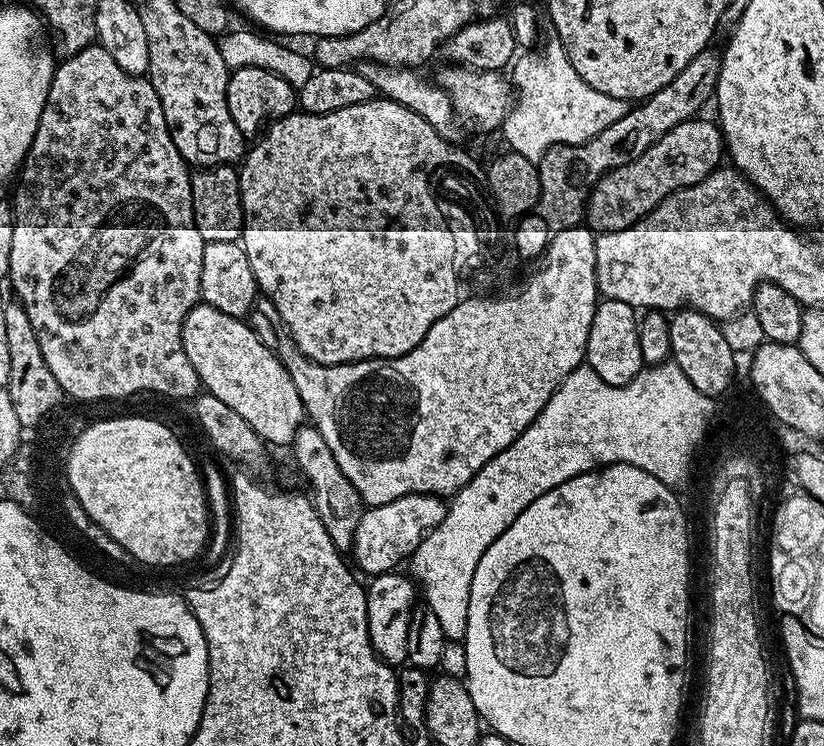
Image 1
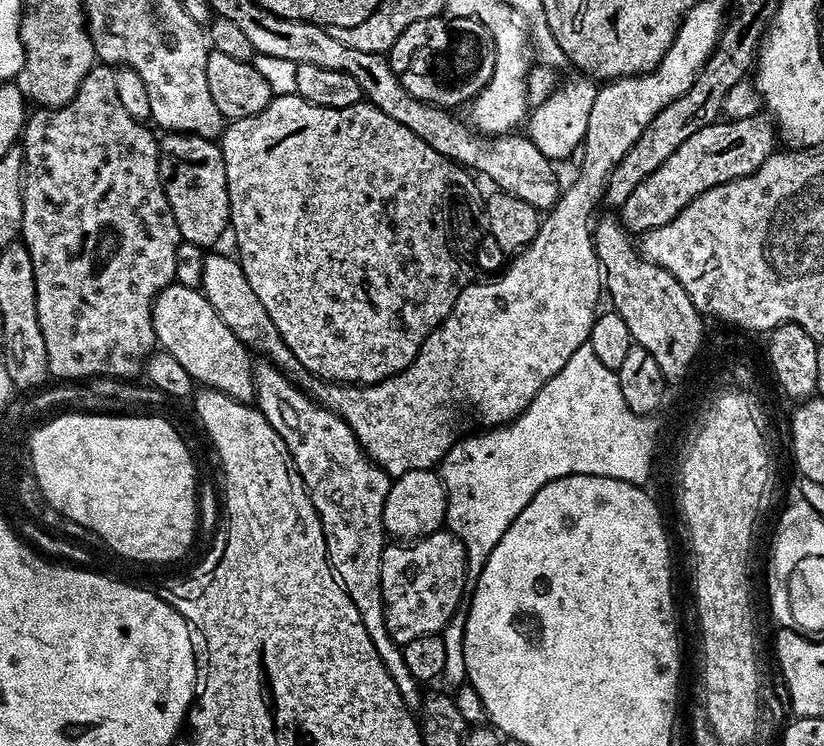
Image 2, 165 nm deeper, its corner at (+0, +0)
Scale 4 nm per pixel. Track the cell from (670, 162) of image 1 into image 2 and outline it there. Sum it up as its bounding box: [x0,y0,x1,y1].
[618,114,777,234]

